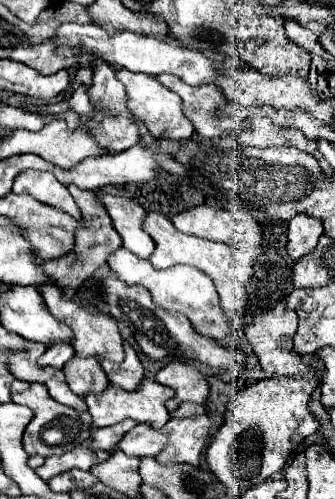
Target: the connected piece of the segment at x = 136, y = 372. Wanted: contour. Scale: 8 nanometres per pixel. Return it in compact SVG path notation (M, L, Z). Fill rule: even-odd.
M124 343L124 351L126 351L126 357L122 363L104 361L104 359L98 359L98 361L114 385L118 385L120 389L126 389L126 391L134 391L144 377L144 369L138 361L136 351L128 343Z

